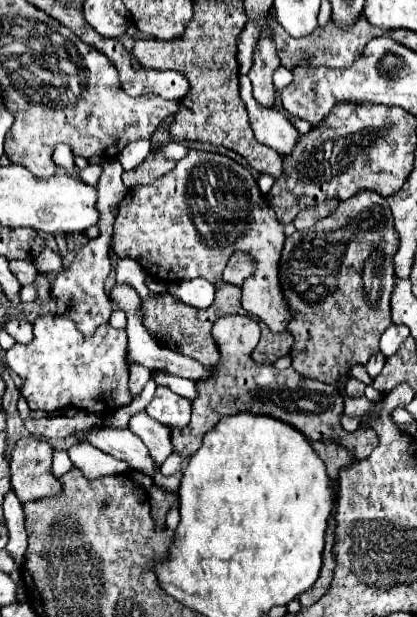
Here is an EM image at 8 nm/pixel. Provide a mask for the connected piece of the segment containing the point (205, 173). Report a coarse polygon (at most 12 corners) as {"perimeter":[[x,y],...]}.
{"perimeter":[[191,149],[127,191],[117,257],[217,283],[251,253],[243,309],[273,333],[283,225],[255,177]]}

